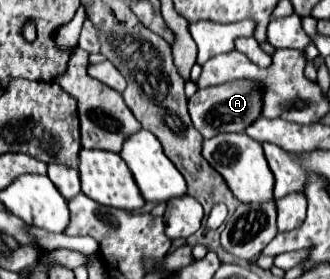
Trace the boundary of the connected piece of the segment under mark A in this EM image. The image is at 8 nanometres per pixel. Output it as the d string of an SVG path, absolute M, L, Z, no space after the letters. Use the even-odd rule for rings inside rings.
M237 79L231 83L197 89L197 93L189 99L191 121L205 139L211 139L219 133L245 131L261 117L261 111L263 111L263 83L255 79Z

